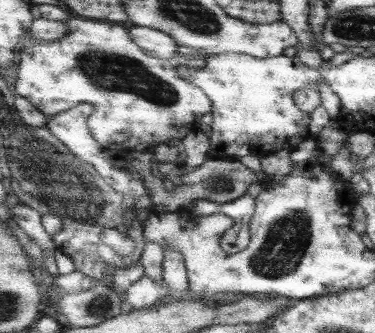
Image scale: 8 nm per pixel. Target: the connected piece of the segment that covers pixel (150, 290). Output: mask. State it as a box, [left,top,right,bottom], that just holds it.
[122,276,169,309]

